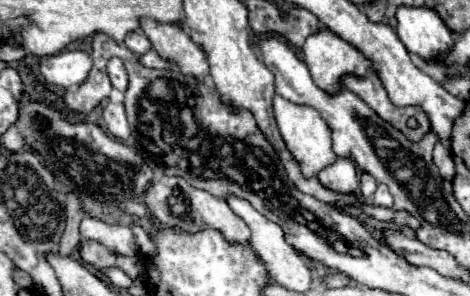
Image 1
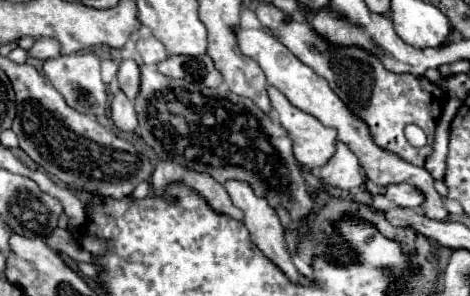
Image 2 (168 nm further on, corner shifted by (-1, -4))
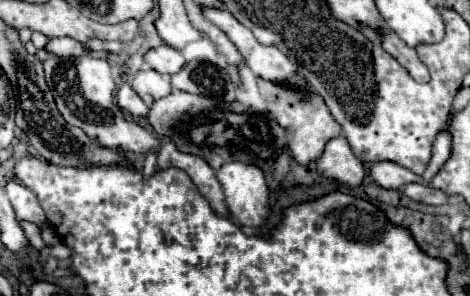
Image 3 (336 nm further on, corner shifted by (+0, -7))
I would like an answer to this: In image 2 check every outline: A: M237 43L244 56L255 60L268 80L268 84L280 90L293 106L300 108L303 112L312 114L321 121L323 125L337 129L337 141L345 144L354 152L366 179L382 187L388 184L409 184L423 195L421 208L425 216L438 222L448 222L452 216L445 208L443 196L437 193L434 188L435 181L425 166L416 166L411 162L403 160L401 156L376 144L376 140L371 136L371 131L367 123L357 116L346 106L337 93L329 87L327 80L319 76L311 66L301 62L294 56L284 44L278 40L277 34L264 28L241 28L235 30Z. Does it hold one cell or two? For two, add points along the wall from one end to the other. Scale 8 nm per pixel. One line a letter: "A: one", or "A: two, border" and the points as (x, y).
A: one

